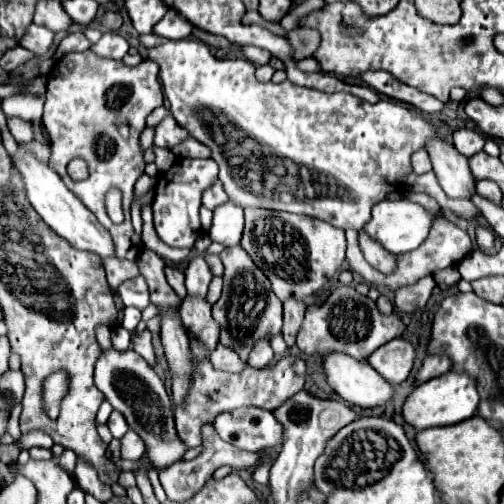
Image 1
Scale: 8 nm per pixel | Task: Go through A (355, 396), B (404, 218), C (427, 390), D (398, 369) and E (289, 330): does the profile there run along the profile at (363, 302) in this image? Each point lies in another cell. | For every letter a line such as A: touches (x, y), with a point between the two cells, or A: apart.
A: touches (345, 354)
B: apart
C: apart
D: touches (383, 344)
E: touches (301, 325)

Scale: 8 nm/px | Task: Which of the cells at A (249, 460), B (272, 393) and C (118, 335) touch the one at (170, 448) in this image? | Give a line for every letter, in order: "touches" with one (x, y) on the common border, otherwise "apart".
A: touches (171, 464)
B: touches (176, 430)
C: touches (120, 350)

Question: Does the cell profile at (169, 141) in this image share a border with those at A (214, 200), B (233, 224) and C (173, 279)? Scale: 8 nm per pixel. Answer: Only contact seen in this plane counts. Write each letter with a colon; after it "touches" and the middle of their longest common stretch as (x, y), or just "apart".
A: apart
B: apart
C: apart

